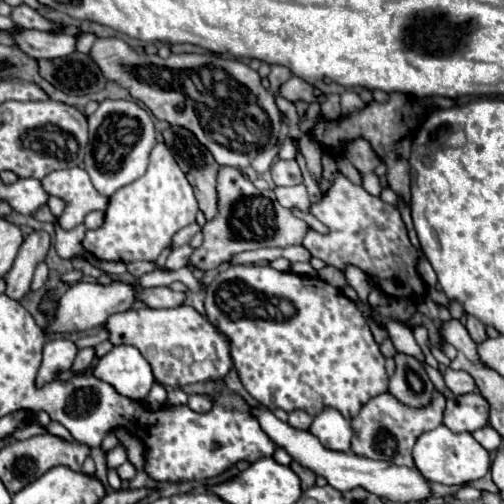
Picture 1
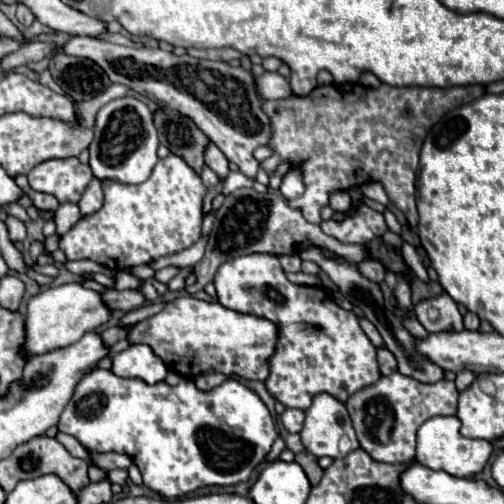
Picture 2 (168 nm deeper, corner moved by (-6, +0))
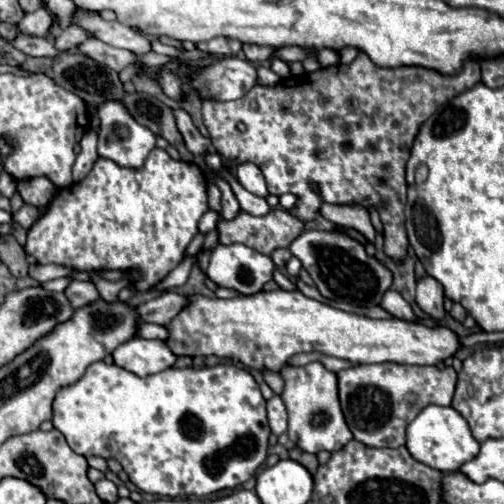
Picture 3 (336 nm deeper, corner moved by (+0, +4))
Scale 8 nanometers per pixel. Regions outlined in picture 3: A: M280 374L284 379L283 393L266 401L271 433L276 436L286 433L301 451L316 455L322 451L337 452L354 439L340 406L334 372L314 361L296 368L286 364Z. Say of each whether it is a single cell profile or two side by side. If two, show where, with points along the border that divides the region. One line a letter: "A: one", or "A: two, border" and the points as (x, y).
A: two, border (280, 395), (287, 413), (286, 432)

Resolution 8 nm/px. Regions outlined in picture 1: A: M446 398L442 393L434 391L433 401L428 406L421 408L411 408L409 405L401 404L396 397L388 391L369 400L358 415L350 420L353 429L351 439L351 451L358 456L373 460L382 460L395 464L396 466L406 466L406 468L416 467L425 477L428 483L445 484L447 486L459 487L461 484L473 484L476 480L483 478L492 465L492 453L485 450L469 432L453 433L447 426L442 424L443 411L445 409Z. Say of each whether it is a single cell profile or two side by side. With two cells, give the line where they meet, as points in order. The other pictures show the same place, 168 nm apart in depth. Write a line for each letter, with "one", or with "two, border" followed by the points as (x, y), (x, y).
A: two, border (441, 424), (422, 433), (413, 444), (411, 455), (415, 466)

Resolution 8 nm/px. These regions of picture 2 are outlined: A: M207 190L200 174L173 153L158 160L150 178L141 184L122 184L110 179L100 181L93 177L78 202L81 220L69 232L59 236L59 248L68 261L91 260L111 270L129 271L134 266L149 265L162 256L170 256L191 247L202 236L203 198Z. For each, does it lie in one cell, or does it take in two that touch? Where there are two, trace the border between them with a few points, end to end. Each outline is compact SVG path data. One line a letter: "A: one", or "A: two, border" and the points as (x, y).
A: two, border (101, 181), (103, 197), (100, 208), (93, 213), (82, 216)

